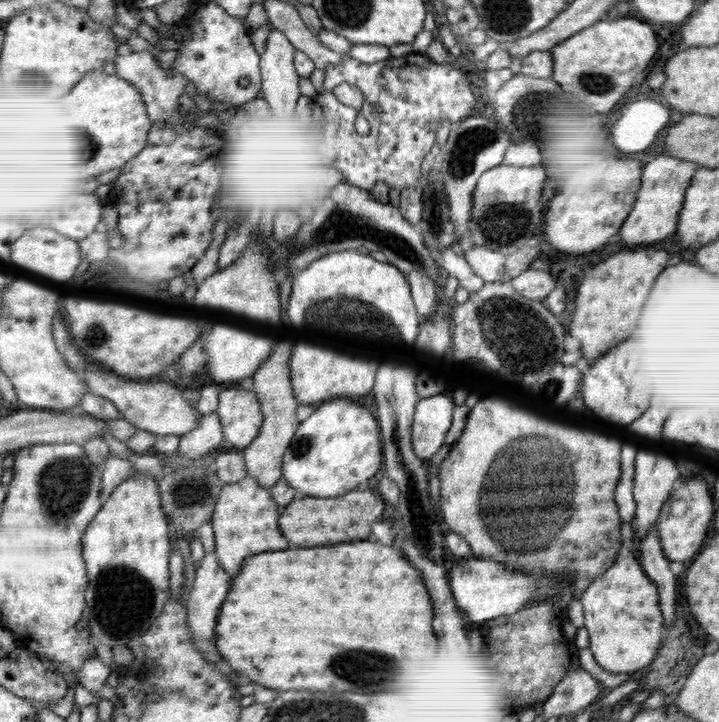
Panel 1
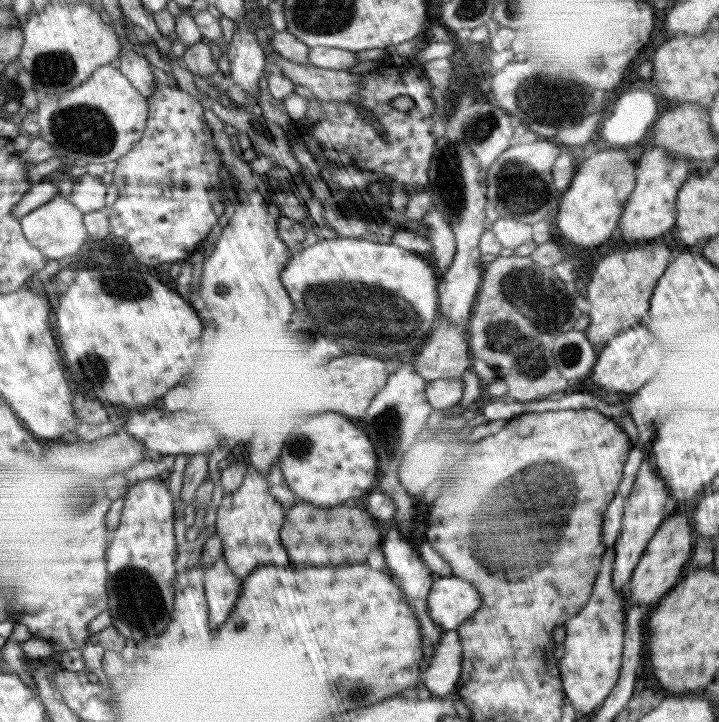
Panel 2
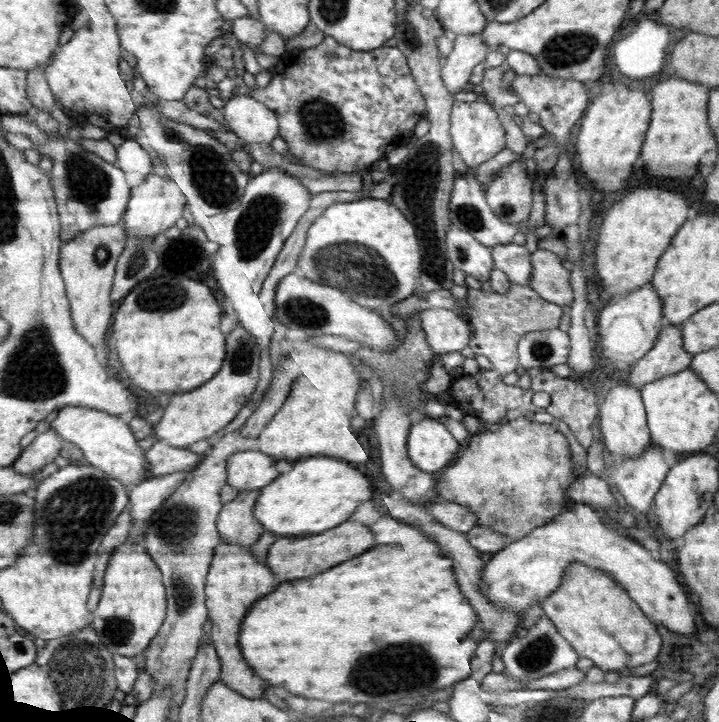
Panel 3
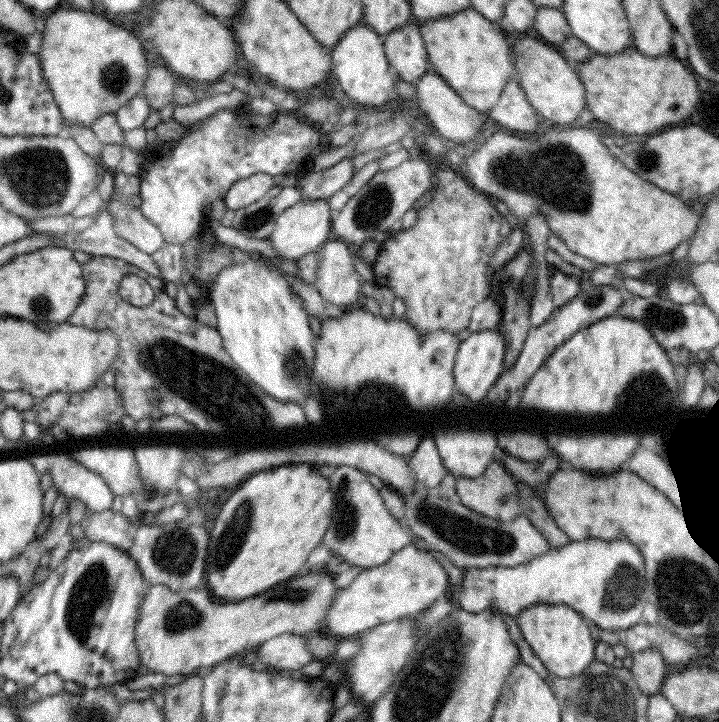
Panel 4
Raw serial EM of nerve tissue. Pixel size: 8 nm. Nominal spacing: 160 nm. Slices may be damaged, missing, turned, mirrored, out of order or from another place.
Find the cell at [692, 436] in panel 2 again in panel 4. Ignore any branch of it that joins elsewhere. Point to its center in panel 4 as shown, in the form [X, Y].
[467, 50]

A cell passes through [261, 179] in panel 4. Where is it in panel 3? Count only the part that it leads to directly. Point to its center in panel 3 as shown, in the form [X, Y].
[509, 194]

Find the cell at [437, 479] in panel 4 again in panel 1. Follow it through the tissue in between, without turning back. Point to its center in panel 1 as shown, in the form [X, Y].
[240, 415]

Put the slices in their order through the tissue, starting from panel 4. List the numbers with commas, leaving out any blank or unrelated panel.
4, 3, 1, 2

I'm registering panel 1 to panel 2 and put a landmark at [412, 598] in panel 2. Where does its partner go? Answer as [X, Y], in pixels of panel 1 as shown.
[420, 583]

